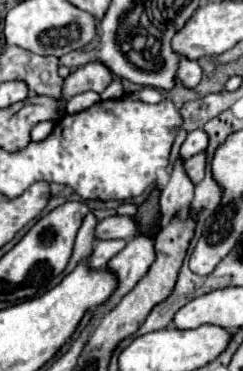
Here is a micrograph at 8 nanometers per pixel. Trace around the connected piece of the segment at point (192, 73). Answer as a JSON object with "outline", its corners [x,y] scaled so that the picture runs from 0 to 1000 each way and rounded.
{"outline":[[[741,162],[733,210],[741,210],[741,221],[757,221],[757,237],[807,237],[823,210],[831,210],[831,189],[823,189],[815,167],[798,167],[798,162]]]}

